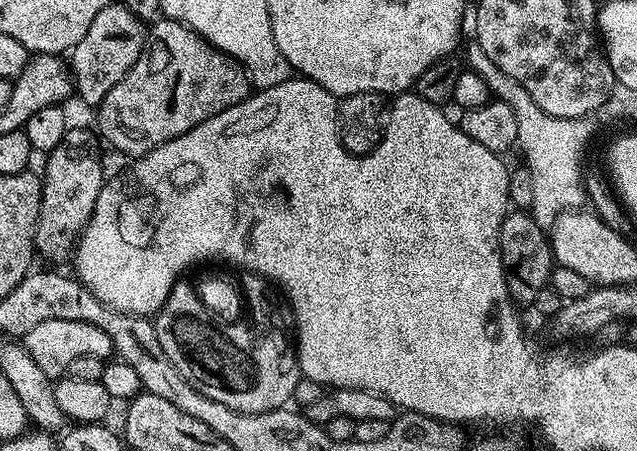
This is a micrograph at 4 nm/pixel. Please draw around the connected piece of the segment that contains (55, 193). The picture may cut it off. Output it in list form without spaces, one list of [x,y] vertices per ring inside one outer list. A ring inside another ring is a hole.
[[[71,128],[66,138],[50,150],[46,161],[46,173],[42,183],[42,207],[38,230],[34,236],[34,248],[37,256],[51,261],[51,266],[62,267],[66,260],[73,258],[76,246],[90,222],[96,199],[104,184],[102,161],[98,158],[98,145],[93,132]]]

